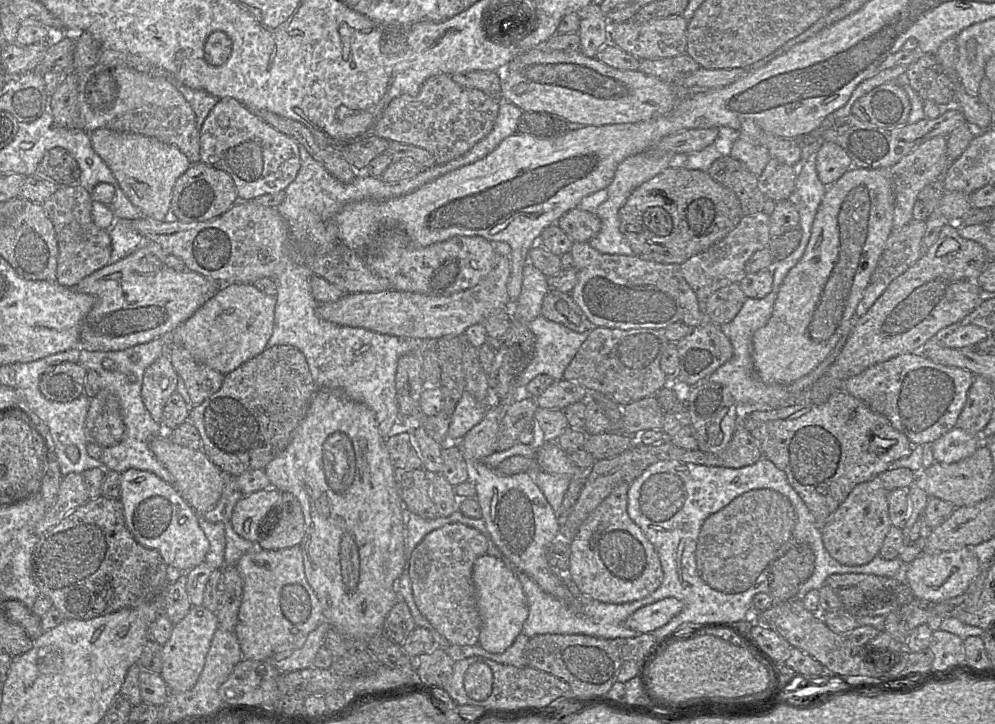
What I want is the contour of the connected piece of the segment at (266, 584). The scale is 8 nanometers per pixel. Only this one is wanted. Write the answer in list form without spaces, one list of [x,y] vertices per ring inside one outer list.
[[[257,545],[246,552],[235,564],[243,581],[243,594],[234,634],[239,642],[242,658],[253,661],[271,660],[277,654],[291,655],[300,649],[308,635],[324,620],[321,604],[309,585],[299,545],[264,550]]]

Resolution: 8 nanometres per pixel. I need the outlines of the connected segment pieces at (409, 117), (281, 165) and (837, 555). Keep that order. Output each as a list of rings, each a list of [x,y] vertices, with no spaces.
[[[439,74],[428,78],[416,96],[392,99],[372,133],[388,141],[424,148],[433,155],[436,165],[443,165],[468,152],[492,131],[499,107],[500,103],[484,92],[462,87],[450,75]]]
[[[234,98],[218,101],[200,130],[200,161],[227,172],[234,180],[238,200],[250,201],[285,190],[300,170],[299,144],[259,118]]]
[[[878,477],[855,486],[830,519],[821,526],[823,544],[831,557],[841,564],[856,566],[870,562],[879,554],[892,525],[887,492]]]

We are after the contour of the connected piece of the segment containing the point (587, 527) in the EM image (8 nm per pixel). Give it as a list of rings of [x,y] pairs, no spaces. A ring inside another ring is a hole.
[[[631,483],[618,484],[596,509],[581,523],[570,542],[569,567],[566,572],[569,581],[578,594],[608,603],[623,604],[642,599],[653,593],[663,580],[663,572],[654,546],[627,513],[627,491]]]

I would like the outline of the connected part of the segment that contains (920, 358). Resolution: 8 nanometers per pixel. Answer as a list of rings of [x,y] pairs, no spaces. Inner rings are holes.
[[[920,353],[901,354],[875,364],[860,374],[842,382],[840,391],[851,394],[866,404],[872,411],[885,416],[892,427],[907,436],[912,444],[932,444],[935,440],[956,427],[964,408],[967,393],[975,375],[958,367],[934,363]]]

